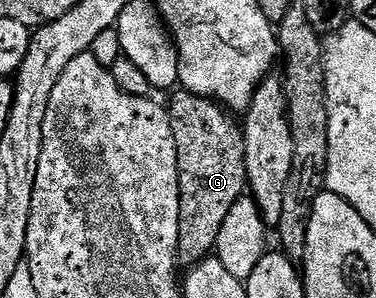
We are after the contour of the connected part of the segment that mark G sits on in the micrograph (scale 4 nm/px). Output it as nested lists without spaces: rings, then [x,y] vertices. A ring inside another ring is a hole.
[[[176,91],[169,103],[169,115],[173,126],[173,138],[177,146],[177,170],[179,171],[179,262],[183,266],[194,266],[208,259],[214,253],[215,243],[221,234],[221,225],[229,215],[229,210],[238,200],[244,199],[247,187],[247,167],[245,166],[245,142],[243,130],[238,120],[222,104],[207,100],[192,92]]]

